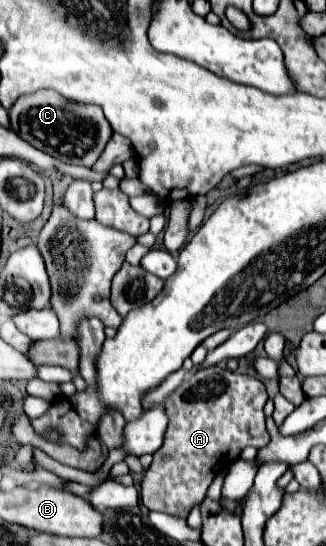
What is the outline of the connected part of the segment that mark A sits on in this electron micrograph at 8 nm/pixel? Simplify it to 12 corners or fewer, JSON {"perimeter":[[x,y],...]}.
{"perimeter":[[223,365],[165,401],[143,505],[187,517],[245,447],[267,391]]}

